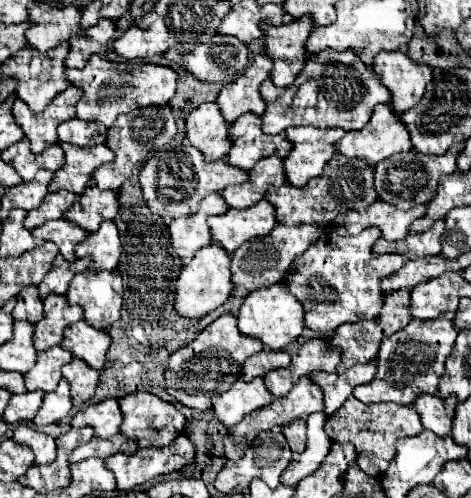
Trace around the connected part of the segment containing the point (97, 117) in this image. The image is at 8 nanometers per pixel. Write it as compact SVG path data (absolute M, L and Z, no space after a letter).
M91 55L83 69L67 69L65 77L71 85L83 91L83 97L75 107L75 117L97 121L105 127L111 127L111 123L121 113L129 113L139 107L167 103L177 89L177 73L169 67L149 63L111 63L99 55Z

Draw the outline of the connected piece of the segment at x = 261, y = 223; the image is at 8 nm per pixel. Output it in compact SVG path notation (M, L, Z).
M261 199L257 205L247 209L229 209L223 215L207 219L211 237L227 253L233 253L241 243L267 235L275 225L275 207Z

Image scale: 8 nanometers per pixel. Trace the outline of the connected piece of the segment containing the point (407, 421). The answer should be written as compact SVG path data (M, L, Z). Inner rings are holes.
M350 396L341 405L341 423L339 423L339 409L327 417L325 433L331 441L345 441L355 445L359 453L361 469L371 477L381 477L387 471L389 461L395 455L395 443L401 437L415 437L423 431L419 415L413 411L413 405L395 405L395 403L377 403L377 405L363 405L354 396ZM347 409L355 409L355 423L347 423Z

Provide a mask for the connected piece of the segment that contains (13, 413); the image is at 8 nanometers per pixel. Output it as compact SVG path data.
M33 391L33 393L23 393L23 395L11 395L11 401L7 405L7 411L3 417L7 423L25 423L31 421L41 407L43 401L43 391Z

